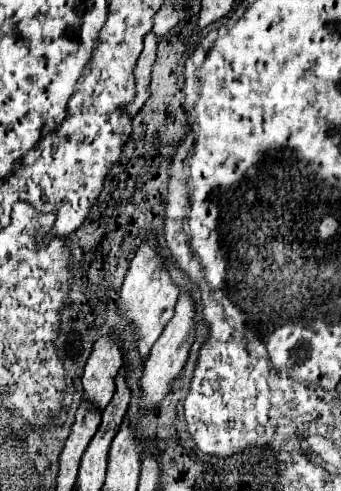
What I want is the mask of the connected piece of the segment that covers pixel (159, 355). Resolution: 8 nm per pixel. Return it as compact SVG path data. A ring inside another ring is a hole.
M188 292L178 296L176 308L174 308L174 316L172 320L166 324L164 332L160 334L160 338L156 340L156 344L150 350L150 356L146 360L146 368L144 368L144 376L142 376L142 404L144 408L156 406L162 402L162 398L168 394L172 380L180 374L180 370L186 364L190 346L194 344L194 334L196 334L196 320L194 320L194 300Z

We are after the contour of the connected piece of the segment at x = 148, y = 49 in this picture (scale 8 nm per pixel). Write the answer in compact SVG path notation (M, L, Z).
M150 32L144 38L144 50L142 50L142 54L136 62L136 68L134 68L134 74L136 74L136 100L132 104L128 104L128 114L130 116L136 116L142 110L148 96L150 96L148 84L150 84L150 74L152 74L154 60L156 60L156 38Z

